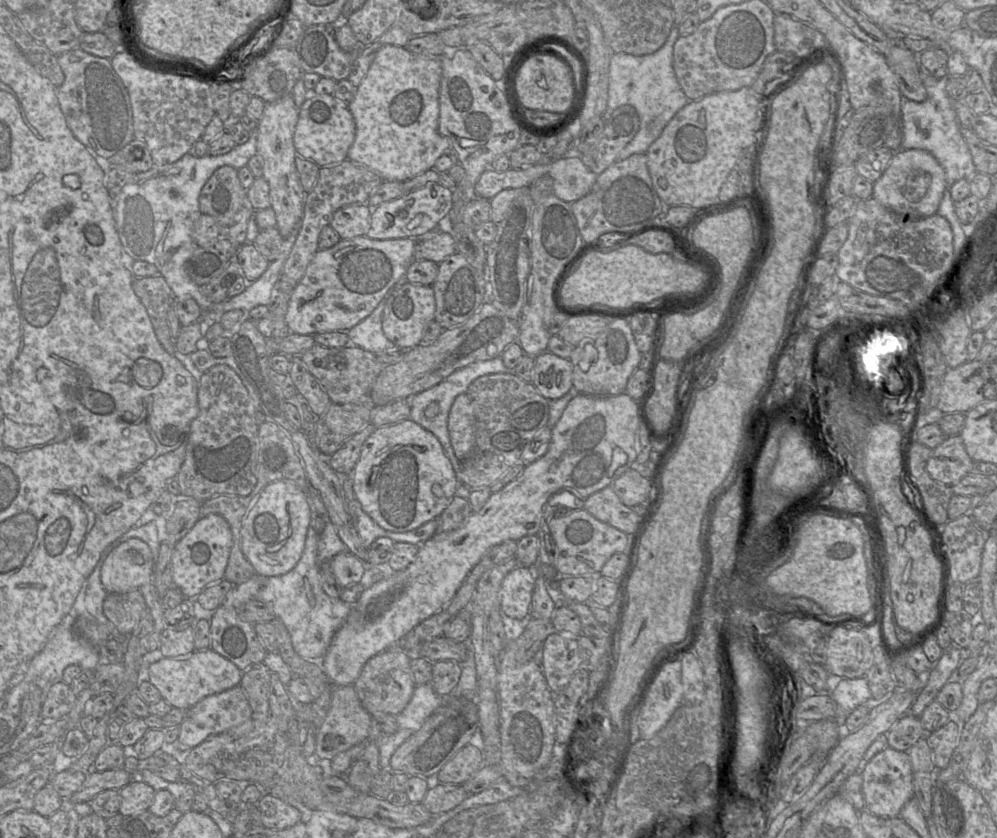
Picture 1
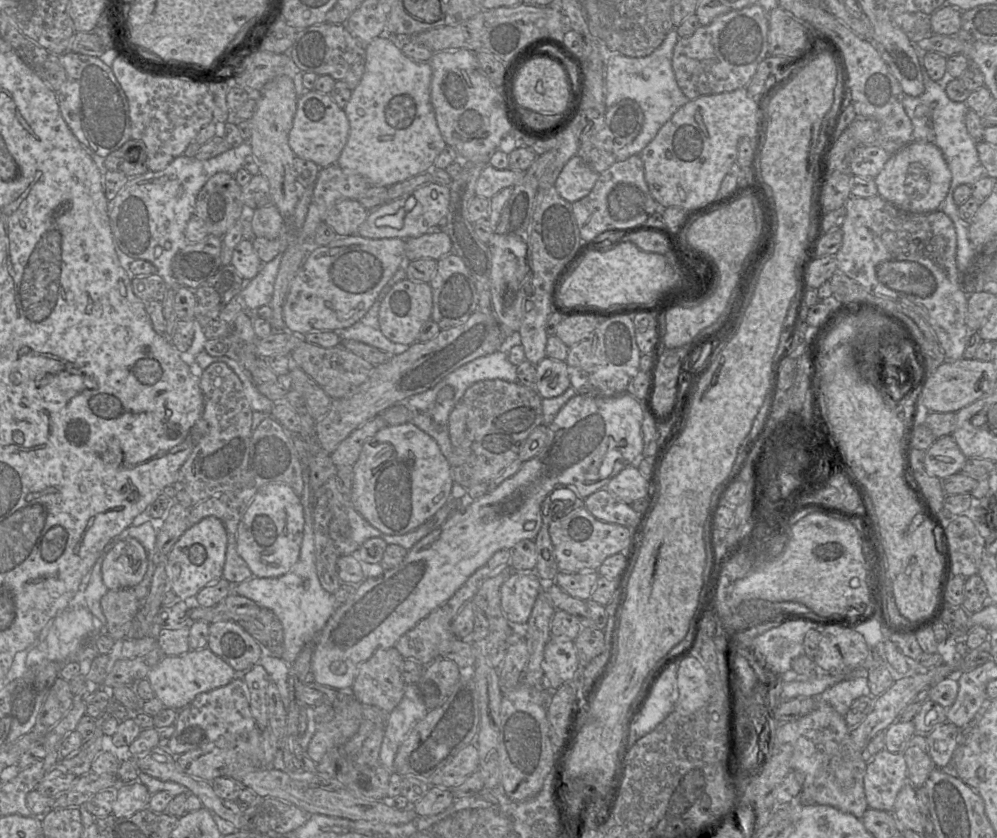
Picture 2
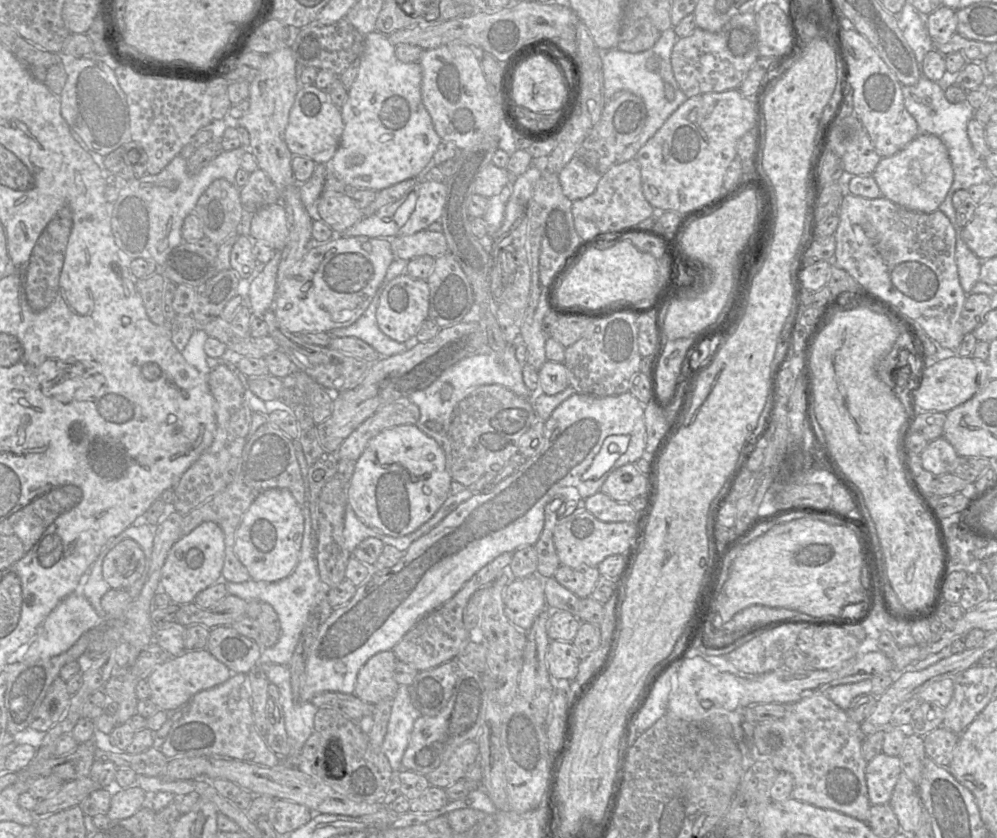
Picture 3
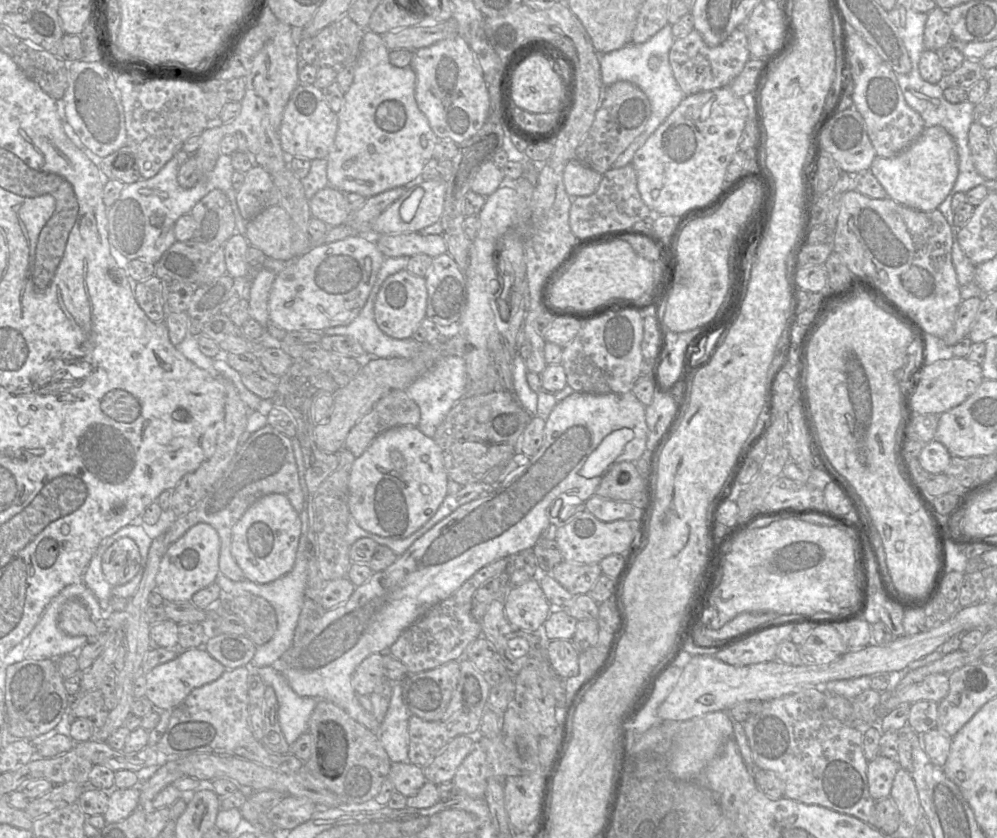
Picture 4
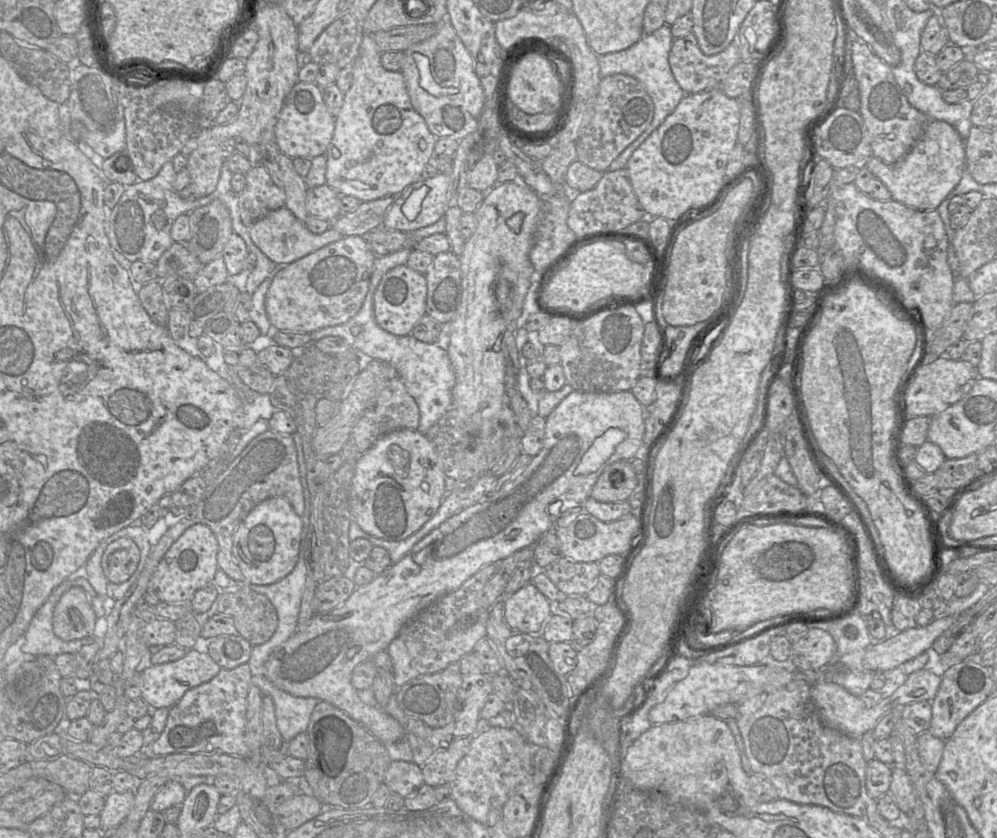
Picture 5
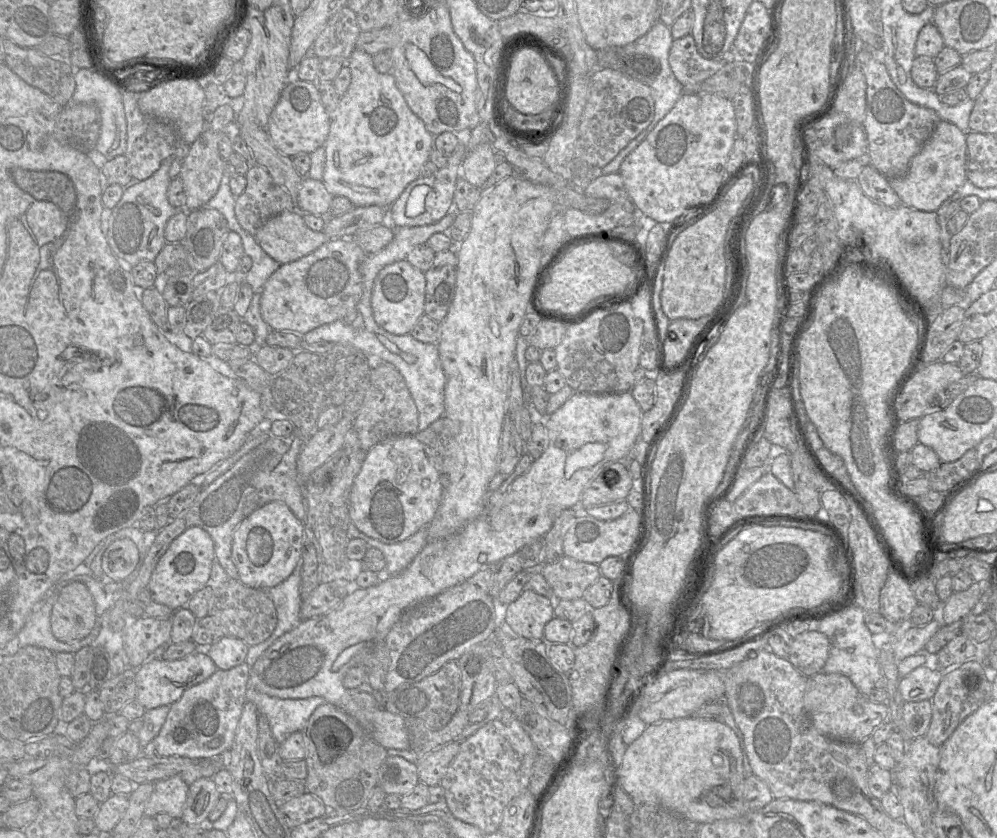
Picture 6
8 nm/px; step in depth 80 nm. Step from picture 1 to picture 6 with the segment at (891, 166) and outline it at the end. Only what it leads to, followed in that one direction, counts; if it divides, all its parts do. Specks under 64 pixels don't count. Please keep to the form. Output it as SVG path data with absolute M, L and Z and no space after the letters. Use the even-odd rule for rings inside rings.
M940 120L921 150L911 159L904 175L888 178L902 204L924 212L936 212L966 179L966 134L956 125Z

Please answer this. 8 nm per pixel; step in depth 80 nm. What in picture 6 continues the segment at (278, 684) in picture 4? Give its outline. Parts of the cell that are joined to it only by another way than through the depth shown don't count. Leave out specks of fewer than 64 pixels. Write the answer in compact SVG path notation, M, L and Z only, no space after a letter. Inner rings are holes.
M253 687L247 689L246 700L257 706L259 715L267 717L272 734L280 744L291 733L303 731L315 709L326 702L320 696L281 699L259 692Z

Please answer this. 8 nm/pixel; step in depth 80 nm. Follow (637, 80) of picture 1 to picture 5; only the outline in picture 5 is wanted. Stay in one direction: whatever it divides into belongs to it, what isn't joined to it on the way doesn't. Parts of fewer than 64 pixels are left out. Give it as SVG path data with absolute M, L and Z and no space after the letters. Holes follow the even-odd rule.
M664 24L651 34L644 34L642 38L627 49L598 55L598 63L601 77L614 74L624 74L637 79L644 87L654 104L654 115L646 130L609 165L607 171L623 169L633 152L664 122L686 95L673 76L669 64L669 53L674 38L671 33L671 25Z

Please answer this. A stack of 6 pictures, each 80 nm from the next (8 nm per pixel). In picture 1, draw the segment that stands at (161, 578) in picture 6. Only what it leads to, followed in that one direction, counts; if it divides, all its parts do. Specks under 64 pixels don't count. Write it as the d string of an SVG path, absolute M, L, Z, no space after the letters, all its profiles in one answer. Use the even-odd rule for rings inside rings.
M209 514L205 517L200 517L190 531L174 545L171 558L174 587L181 590L184 598L195 599L205 587L224 579L231 547L232 532L224 517L219 514Z

